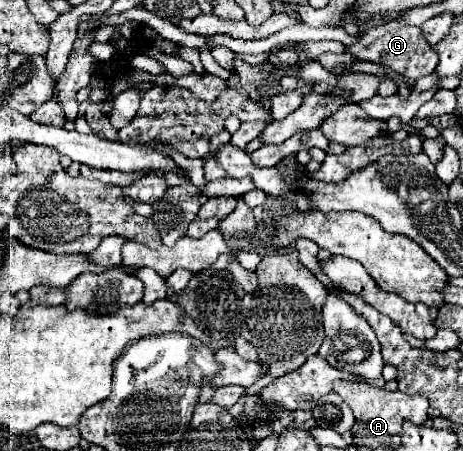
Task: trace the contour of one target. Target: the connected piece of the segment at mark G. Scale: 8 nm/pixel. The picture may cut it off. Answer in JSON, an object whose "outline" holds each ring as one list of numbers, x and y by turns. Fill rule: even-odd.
{"outline":[[391,22,391,24,383,24,383,26,375,26,367,32,361,34,361,38,345,48,347,54,351,54,357,60,367,60,367,62,377,62,377,64,385,64,389,66,393,72,405,76,405,78,421,78,421,76,429,76,437,62,439,56,433,50,433,46,425,40,421,28,411,26,411,24,403,24,403,22]]}

